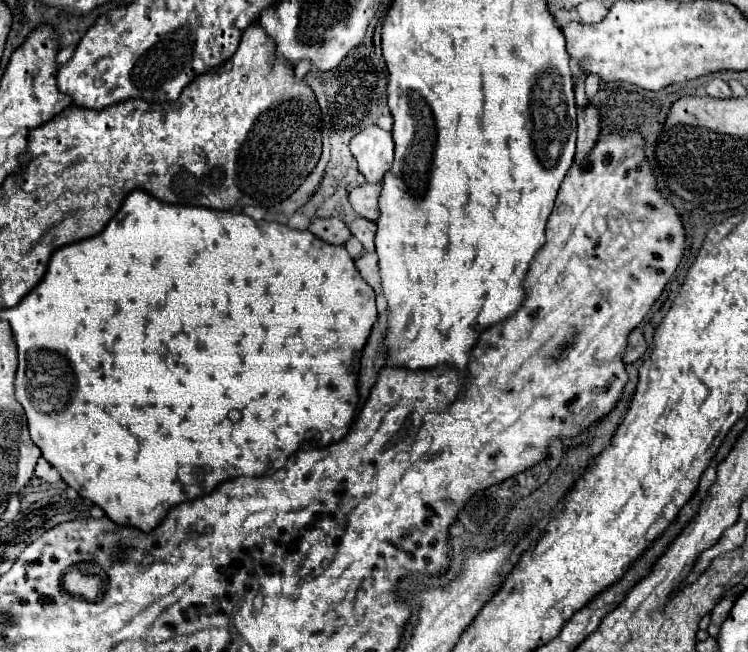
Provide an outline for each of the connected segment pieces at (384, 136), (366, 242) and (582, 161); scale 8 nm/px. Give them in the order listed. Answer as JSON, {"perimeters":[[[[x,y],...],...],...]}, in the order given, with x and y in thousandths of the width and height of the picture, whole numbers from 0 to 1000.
{"perimeters":[[[[489,193],[487,199],[481,199],[471,212],[468,230],[489,279],[508,279],[513,273],[513,264],[524,258],[527,218],[521,202],[505,193]]],[[[476,334],[465,344],[471,362],[476,362],[489,387],[500,387],[500,359],[503,359],[503,340],[495,340],[489,334]]],[[[791,163],[773,169],[773,221],[770,221],[767,248],[781,261],[786,258],[786,236],[799,218],[799,209],[802,209],[799,169]]]]}

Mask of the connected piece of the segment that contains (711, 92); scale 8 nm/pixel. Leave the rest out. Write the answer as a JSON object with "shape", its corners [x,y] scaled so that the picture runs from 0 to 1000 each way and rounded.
{"shape":[[[947,120],[941,129],[941,138],[947,147],[955,147],[955,150],[976,150],[979,147],[976,132],[963,120]]]}

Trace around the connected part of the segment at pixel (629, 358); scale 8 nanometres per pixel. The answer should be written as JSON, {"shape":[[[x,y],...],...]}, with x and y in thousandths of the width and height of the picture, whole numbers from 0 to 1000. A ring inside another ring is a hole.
{"shape":[[[845,506],[842,515],[840,515],[840,534],[837,534],[837,543],[834,543],[834,558],[850,555],[861,540],[864,540],[864,521],[861,521],[858,509]]]}

